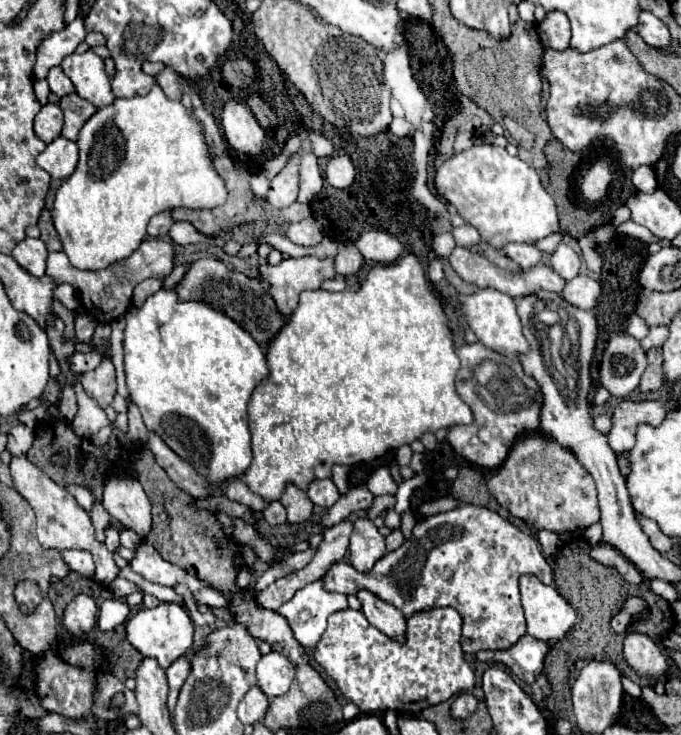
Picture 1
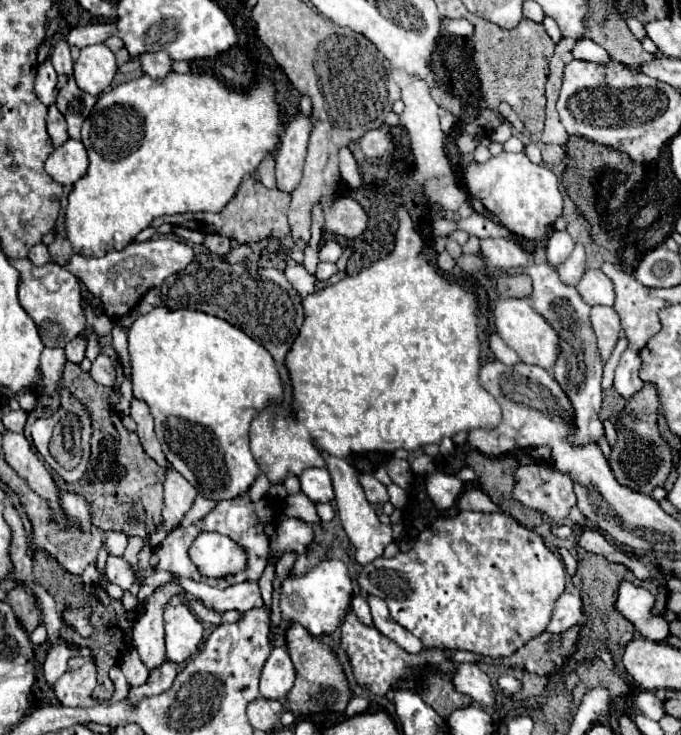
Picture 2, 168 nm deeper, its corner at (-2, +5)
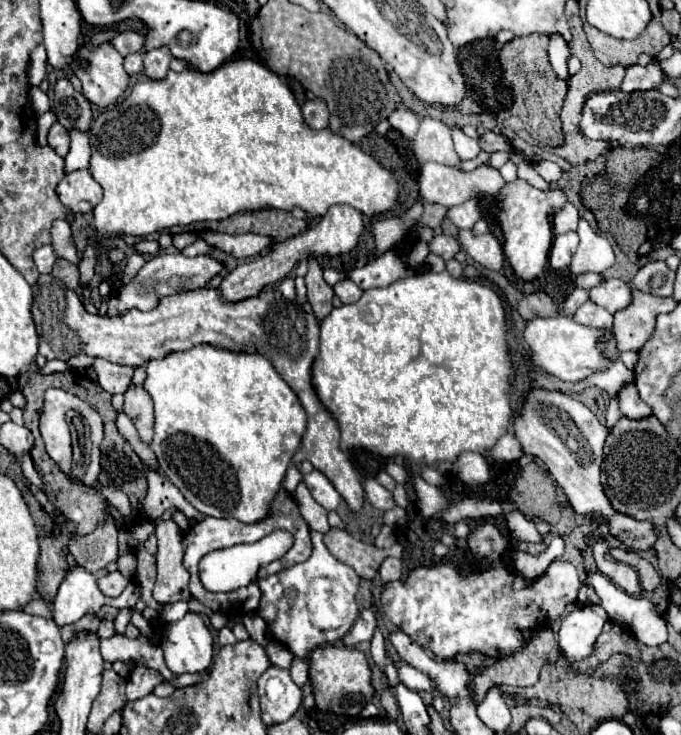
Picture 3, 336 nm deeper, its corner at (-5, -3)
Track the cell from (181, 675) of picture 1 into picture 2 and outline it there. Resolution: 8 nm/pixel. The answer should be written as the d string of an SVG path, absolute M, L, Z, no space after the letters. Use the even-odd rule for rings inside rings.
M166 661L164 665L160 665L158 669L154 669L148 677L148 681L140 687L132 687L126 699L134 699L134 703L138 703L138 699L146 699L146 695L160 695L162 691L170 689L170 683L174 683L178 675L178 667L170 661Z

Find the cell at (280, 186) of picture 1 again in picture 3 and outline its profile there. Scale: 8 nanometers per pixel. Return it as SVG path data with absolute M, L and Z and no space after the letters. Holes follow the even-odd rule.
M323 99L305 101L303 117L305 117L307 125L313 127L313 129L325 129L329 125L329 111L327 111Z

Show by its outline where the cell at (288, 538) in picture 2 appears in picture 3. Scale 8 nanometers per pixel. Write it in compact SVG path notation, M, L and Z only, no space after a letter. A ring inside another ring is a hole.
M311 531L313 555L289 569L283 569L265 579L255 579L261 589L261 605L257 615L267 623L267 631L297 657L305 659L313 649L333 645L353 627L359 607L355 595L359 591L357 573L329 553L323 543L323 533Z

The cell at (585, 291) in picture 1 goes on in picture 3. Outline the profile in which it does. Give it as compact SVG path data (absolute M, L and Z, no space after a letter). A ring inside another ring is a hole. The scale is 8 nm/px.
M607 279L603 285L593 287L589 291L591 301L595 301L597 305L605 307L609 313L617 313L625 307L629 307L631 303L631 285L621 281L621 279Z

